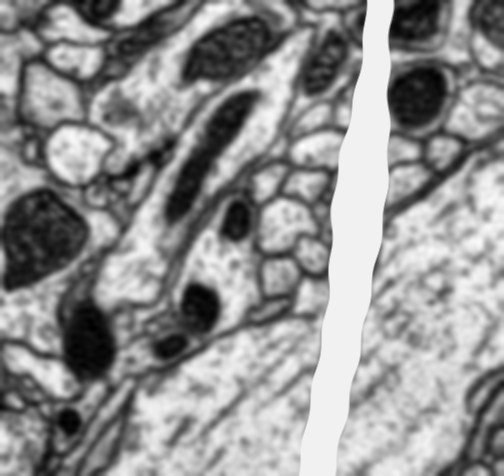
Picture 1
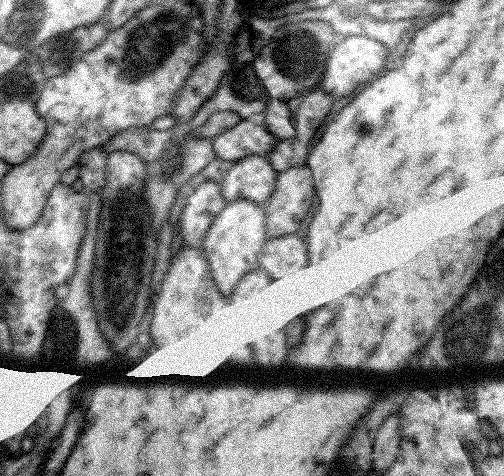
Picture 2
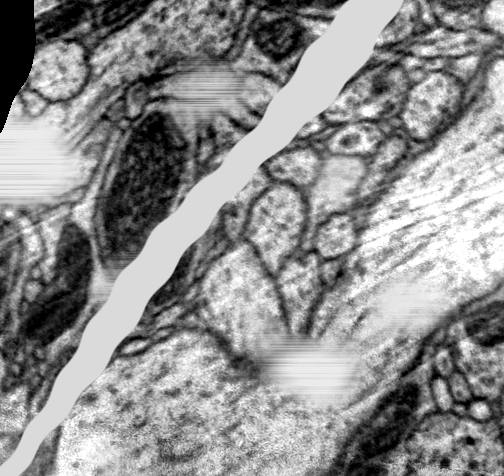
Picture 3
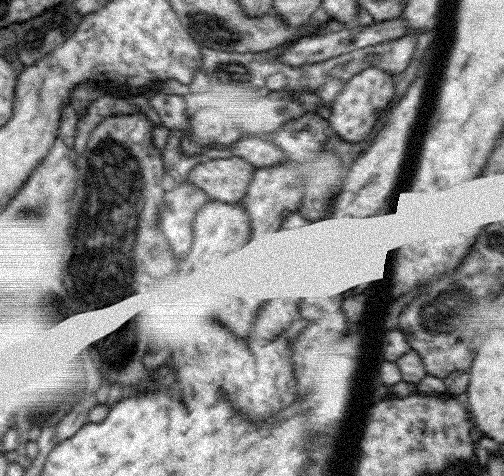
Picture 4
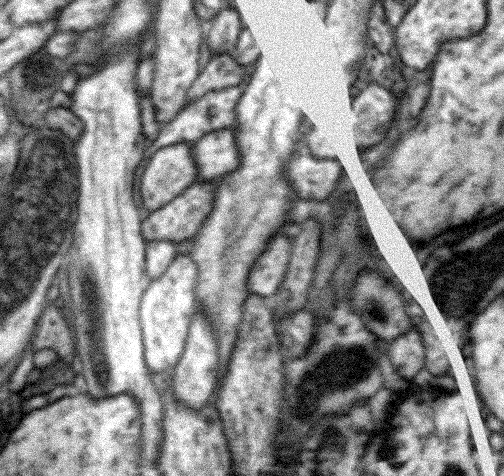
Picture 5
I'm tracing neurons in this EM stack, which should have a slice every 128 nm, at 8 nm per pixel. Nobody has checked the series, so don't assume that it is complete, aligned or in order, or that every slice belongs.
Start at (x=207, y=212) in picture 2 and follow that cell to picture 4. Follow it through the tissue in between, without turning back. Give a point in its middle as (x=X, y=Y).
(x=179, y=208)

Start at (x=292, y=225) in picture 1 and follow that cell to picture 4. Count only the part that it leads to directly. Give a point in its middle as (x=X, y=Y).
(x=221, y=233)

